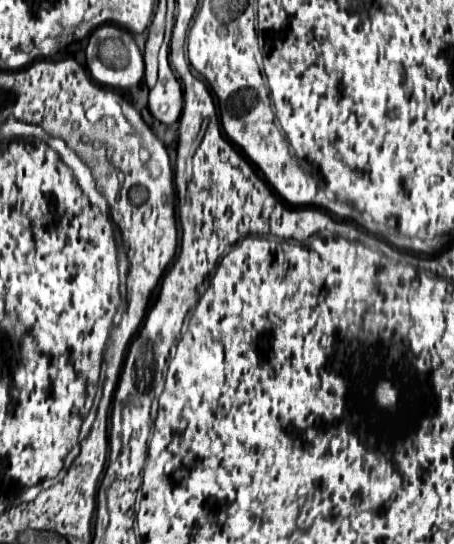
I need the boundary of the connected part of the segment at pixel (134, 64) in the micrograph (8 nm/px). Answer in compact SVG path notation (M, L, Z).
M113 24L99 26L91 36L87 44L87 68L91 78L101 84L101 86L111 86L111 88L131 88L141 82L143 78L143 56L133 40L133 36Z

